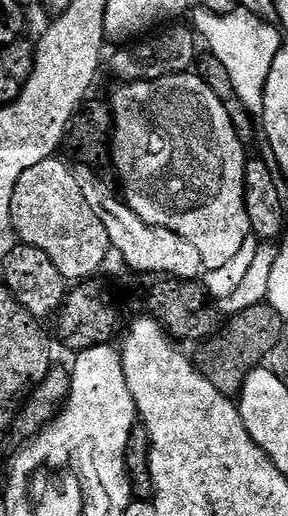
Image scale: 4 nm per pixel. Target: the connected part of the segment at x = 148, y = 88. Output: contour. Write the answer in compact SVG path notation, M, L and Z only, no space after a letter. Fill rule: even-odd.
M192 74L167 75L161 79L134 79L119 84L120 88L113 93L112 99L110 98L112 108L110 160L112 159L113 165L116 166L116 175L120 178L118 187L128 208L134 213L138 213L138 217L142 217L142 221L146 221L146 225L170 229L170 233L178 233L178 237L186 237L186 241L190 241L190 245L194 245L194 249L198 249L198 253L202 256L204 271L213 271L214 269L222 269L222 265L226 265L226 261L234 261L234 257L238 257L238 253L250 239L252 226L246 213L246 197L244 196L244 168L246 166L246 154L244 155L244 153L246 153L246 147L238 139L230 116L226 113L226 108L218 99L217 94L214 93L213 89L210 89L210 85L199 74Z

